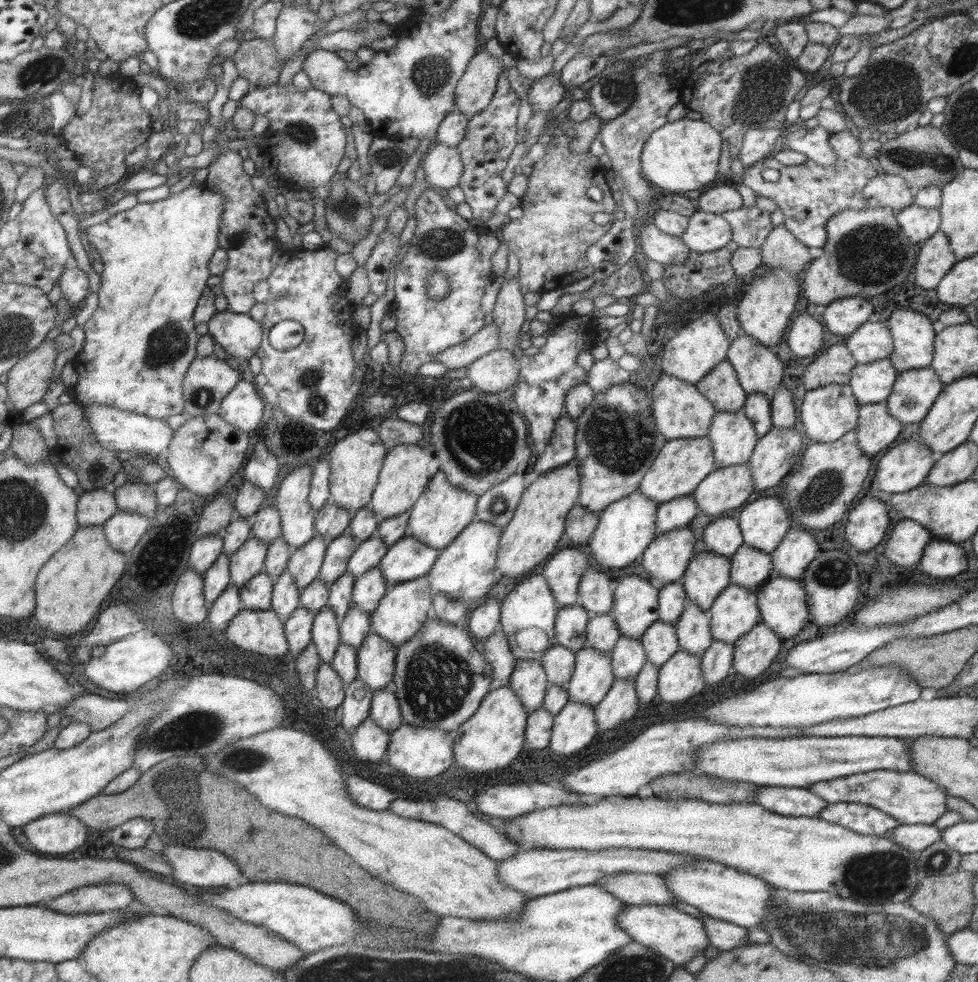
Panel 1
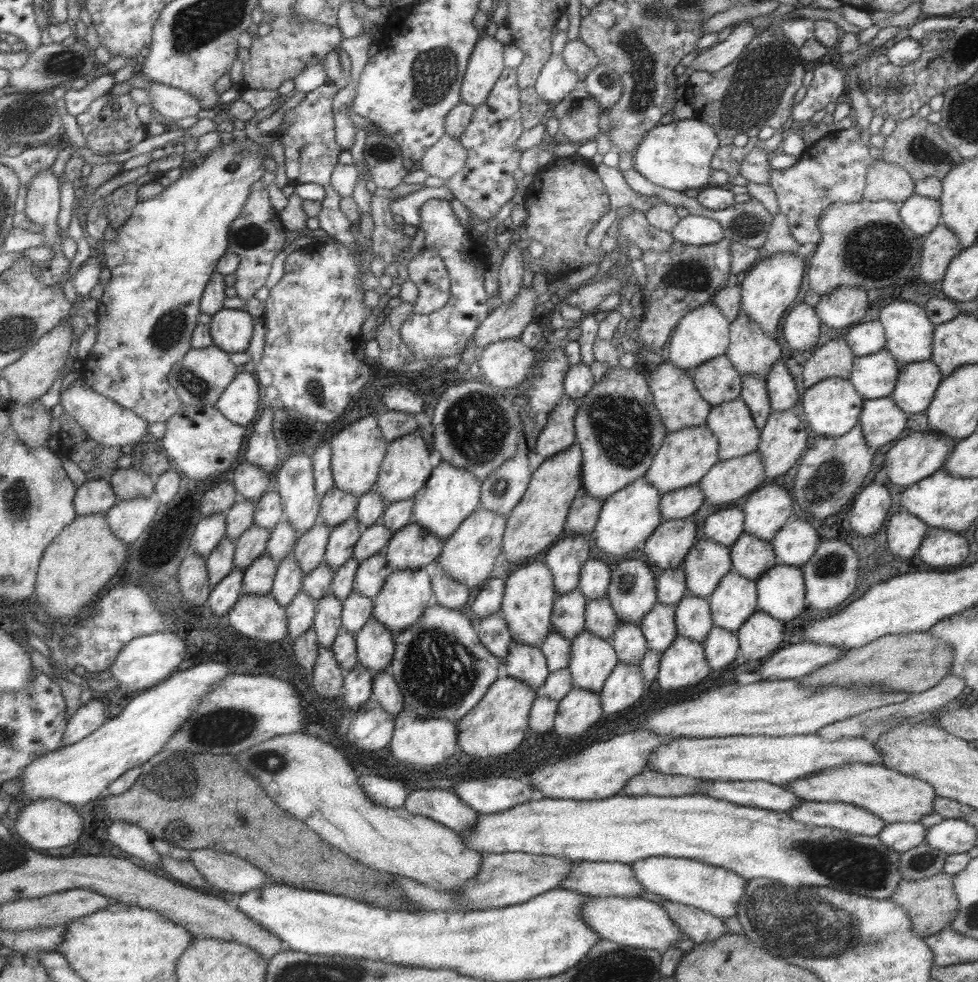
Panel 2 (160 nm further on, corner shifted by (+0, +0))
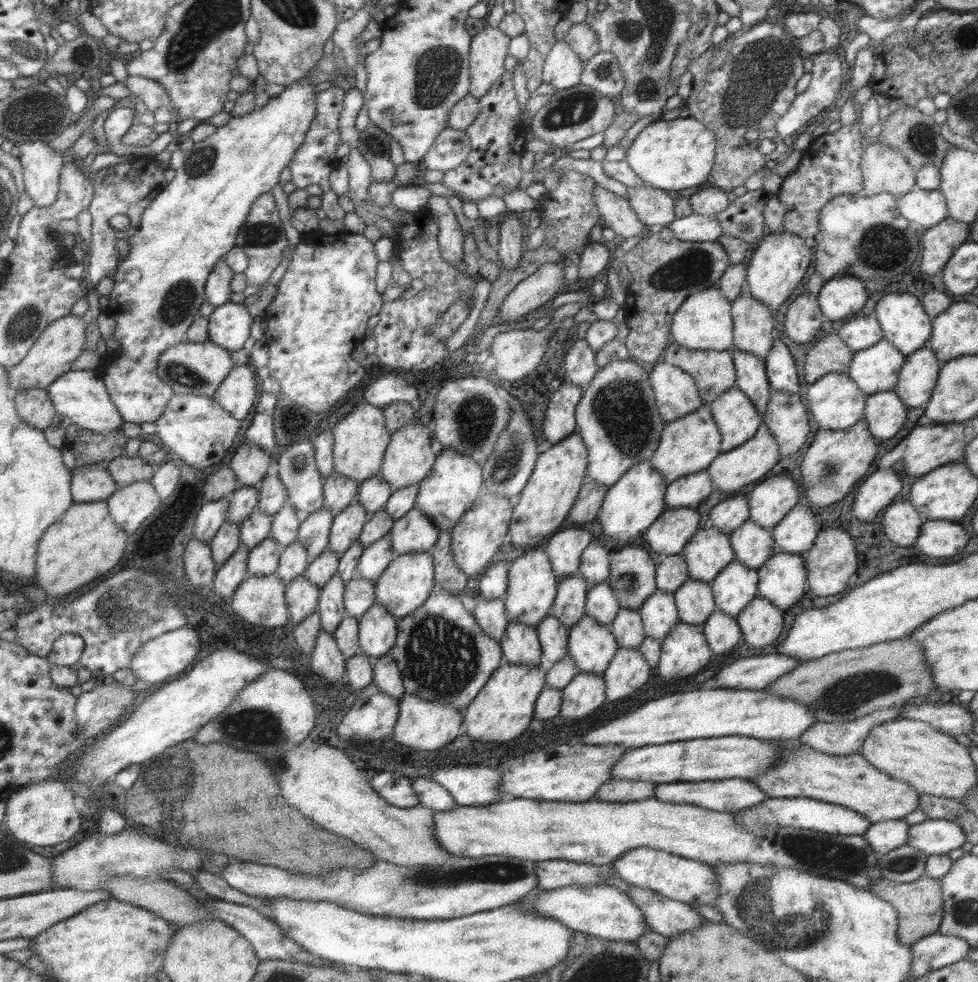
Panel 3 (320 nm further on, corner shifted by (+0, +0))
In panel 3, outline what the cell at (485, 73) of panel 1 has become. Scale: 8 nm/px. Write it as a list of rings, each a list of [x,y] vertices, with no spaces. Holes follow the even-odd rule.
[[[488,25],[471,38],[468,52],[469,95],[481,98],[490,84],[506,71],[503,60],[508,54],[509,42],[509,36]]]

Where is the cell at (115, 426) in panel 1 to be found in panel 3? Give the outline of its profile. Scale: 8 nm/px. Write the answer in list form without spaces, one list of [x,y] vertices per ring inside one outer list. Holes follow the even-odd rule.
[[[98,369],[96,370],[69,370],[53,380],[45,389],[51,400],[54,412],[67,416],[72,424],[89,430],[97,436],[117,434],[121,431],[124,420],[115,409],[109,394],[101,382]]]

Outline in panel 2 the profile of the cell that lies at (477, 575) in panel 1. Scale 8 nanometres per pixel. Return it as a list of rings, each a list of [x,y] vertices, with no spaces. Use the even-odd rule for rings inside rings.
[[[481,508],[469,514],[457,525],[453,534],[443,540],[443,548],[438,558],[428,568],[433,601],[458,611],[461,610],[461,606],[465,606],[470,588],[489,579],[495,558],[502,550],[505,525],[506,518],[501,514]]]

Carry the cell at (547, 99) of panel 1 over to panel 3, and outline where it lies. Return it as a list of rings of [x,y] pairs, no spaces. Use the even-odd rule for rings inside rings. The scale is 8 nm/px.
[[[563,39],[555,41],[542,66],[543,83],[549,83],[555,91],[571,88],[580,82],[583,67],[584,62]]]

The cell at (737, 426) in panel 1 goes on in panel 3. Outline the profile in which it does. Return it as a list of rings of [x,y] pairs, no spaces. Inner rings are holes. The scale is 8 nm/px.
[[[736,386],[717,396],[709,406],[720,433],[721,453],[749,440],[762,424],[762,414]]]

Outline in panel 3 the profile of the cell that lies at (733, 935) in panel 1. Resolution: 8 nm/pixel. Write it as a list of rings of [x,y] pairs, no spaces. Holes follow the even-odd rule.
[[[632,886],[627,898],[639,908],[648,930],[670,937],[701,924],[701,916],[683,902],[674,901],[647,888]]]

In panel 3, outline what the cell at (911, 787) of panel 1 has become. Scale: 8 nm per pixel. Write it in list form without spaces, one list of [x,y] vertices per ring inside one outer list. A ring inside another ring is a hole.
[[[797,738],[769,739],[782,751],[768,769],[750,778],[763,794],[771,798],[803,797],[838,804],[858,812],[869,822],[902,819],[904,814],[918,808],[918,792],[902,780],[893,780],[879,772],[858,753],[849,756],[831,756],[802,745]]]

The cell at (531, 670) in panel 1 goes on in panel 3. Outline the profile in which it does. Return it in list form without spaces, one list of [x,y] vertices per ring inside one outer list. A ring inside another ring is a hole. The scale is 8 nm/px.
[[[509,620],[498,643],[505,663],[537,665],[541,662],[536,627]]]

